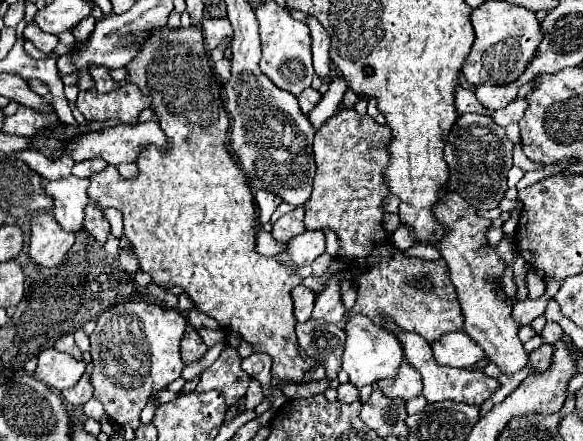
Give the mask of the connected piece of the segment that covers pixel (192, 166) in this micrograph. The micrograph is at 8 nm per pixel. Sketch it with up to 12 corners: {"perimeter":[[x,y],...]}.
{"perimeter":[[198,26],[126,66],[168,148],[88,196],[142,272],[310,382],[296,268],[254,252],[254,196]]}

